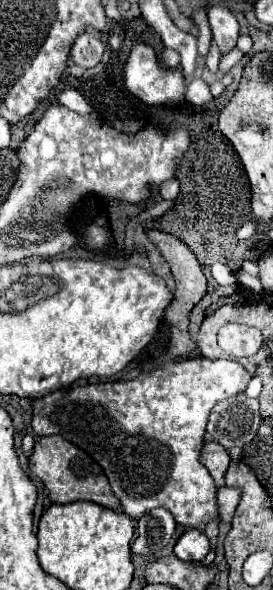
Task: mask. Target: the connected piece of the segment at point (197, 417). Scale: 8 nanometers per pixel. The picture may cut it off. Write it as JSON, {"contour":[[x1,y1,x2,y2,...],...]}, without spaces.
{"contour":[[199,356,196,358,190,358,190,360,182,360,182,362,168,362,164,366,160,366,158,370,150,372,148,376,140,376,140,378,134,378,134,380,126,380,126,382,100,382,100,384,88,384,84,388,70,388,68,394,64,394,64,390,56,390,56,392,50,392,48,396,44,398,38,398,32,402,32,430,36,436,52,436,52,434,58,434,58,436,64,436,66,440,70,440,72,444,76,444,80,450,88,452,104,470,110,486,112,486,112,492,116,494,116,498,120,500,120,506,122,510,134,518,134,520,140,520,144,514,152,512,154,508,166,508,178,526,184,526,184,528,202,528,214,520,220,520,220,510,218,510,218,500,216,500,216,484,210,476,210,472,200,464,200,450,202,450,202,444,204,444,204,432,206,432,206,422,208,422,208,414,210,414,210,408,218,402,218,400,224,400,228,396,236,396,236,392,244,392,246,386,250,382,250,374,248,370,234,362,234,360,210,360,210,358,204,358]]}

